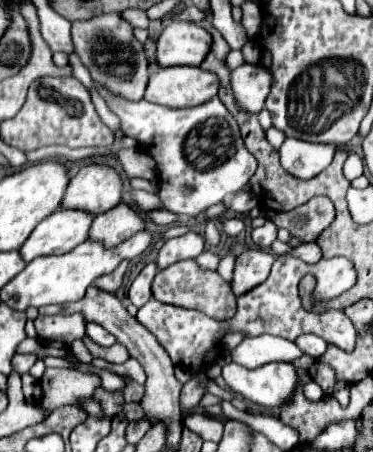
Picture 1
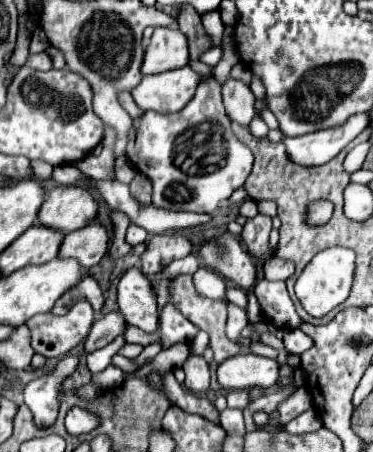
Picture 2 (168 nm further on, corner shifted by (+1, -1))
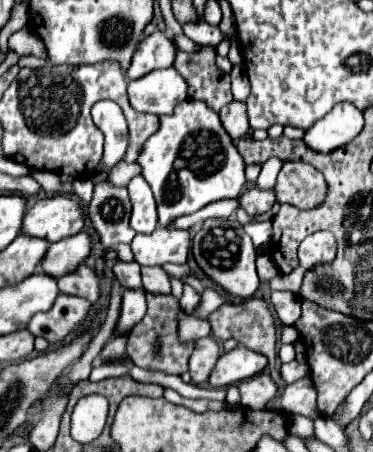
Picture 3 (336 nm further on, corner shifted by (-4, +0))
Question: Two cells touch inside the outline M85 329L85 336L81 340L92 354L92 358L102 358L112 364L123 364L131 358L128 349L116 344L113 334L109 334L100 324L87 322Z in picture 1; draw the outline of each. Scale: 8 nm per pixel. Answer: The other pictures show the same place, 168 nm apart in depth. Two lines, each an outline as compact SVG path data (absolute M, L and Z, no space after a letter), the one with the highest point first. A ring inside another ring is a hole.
M87 322L85 329L85 335L88 335L91 340L102 347L110 347L116 344L116 339L114 339L113 334L109 334L103 326L100 326L96 322Z
M85 335L81 340L84 341L88 352L92 354L92 358L102 358L106 362L111 362L112 364L123 364L131 358L128 349L121 344L115 344L110 347L102 347L96 344L88 335Z

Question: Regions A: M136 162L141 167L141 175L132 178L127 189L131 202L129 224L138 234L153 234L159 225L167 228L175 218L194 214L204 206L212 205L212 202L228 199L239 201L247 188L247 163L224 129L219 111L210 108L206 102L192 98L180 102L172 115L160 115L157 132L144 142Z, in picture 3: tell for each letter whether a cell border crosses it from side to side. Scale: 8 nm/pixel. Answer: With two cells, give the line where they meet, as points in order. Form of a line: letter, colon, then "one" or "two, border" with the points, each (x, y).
A: two, border (141, 174), (153, 195), (158, 225)

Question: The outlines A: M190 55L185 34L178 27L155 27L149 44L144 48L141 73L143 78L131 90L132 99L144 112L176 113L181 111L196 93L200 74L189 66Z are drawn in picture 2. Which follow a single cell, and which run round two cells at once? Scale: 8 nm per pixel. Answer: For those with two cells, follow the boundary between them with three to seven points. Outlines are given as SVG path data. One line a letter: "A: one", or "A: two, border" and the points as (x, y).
A: two, border (188, 64), (165, 70), (143, 76)

